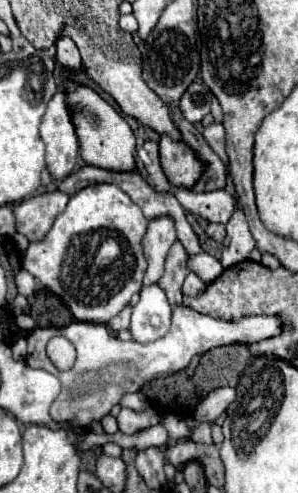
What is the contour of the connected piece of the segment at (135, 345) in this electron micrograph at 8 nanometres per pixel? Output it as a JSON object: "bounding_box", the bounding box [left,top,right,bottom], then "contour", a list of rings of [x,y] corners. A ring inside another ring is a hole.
{"bounding_box":[26,306,282,428],"contour":[[[176,306],[172,312],[170,332],[164,338],[158,338],[156,342],[150,344],[140,344],[134,340],[122,342],[118,336],[114,336],[108,330],[106,324],[94,324],[94,322],[75,320],[63,328],[34,328],[34,332],[28,336],[26,362],[30,366],[50,370],[52,374],[58,374],[58,378],[62,380],[62,392],[52,402],[50,408],[52,420],[90,428],[90,422],[100,420],[104,414],[108,414],[110,408],[122,400],[124,394],[136,392],[150,380],[166,378],[184,370],[194,356],[204,354],[216,346],[226,346],[236,342],[248,342],[248,344],[260,342],[264,338],[280,334],[280,330],[282,330],[282,322],[276,316],[250,316],[250,318],[240,318],[238,322],[226,322],[218,318],[206,318],[204,314],[194,314],[194,310],[186,310],[184,306]],[[54,336],[68,338],[76,348],[76,362],[66,372],[58,370],[46,356],[46,344]]]}

